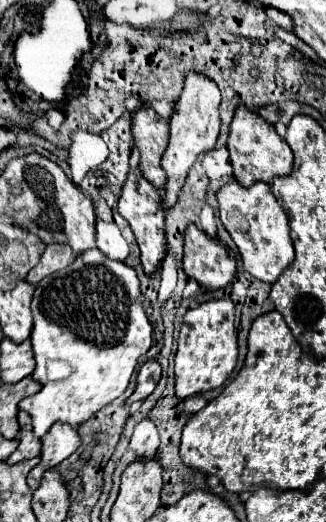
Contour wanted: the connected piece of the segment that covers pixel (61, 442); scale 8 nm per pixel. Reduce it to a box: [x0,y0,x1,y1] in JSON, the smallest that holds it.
[28,422,80,490]

